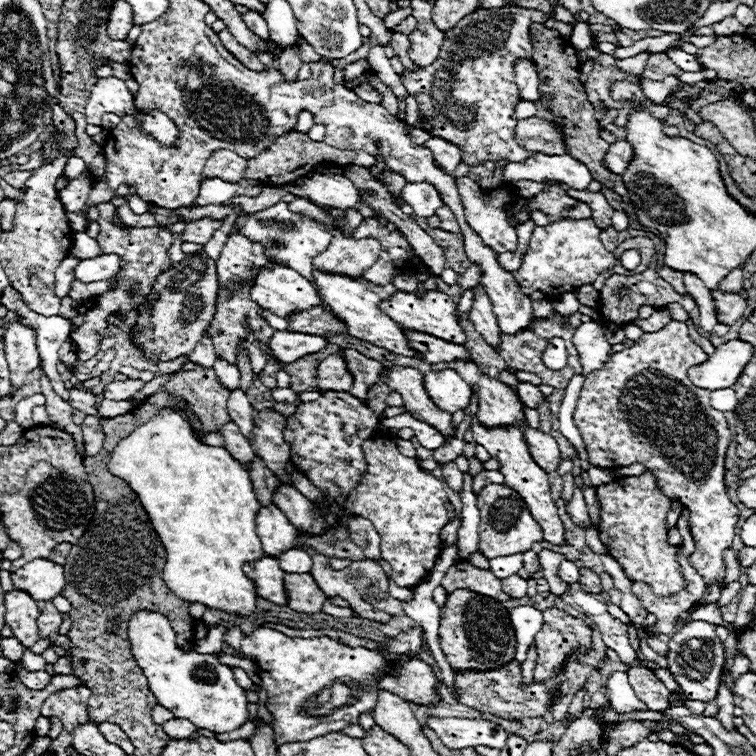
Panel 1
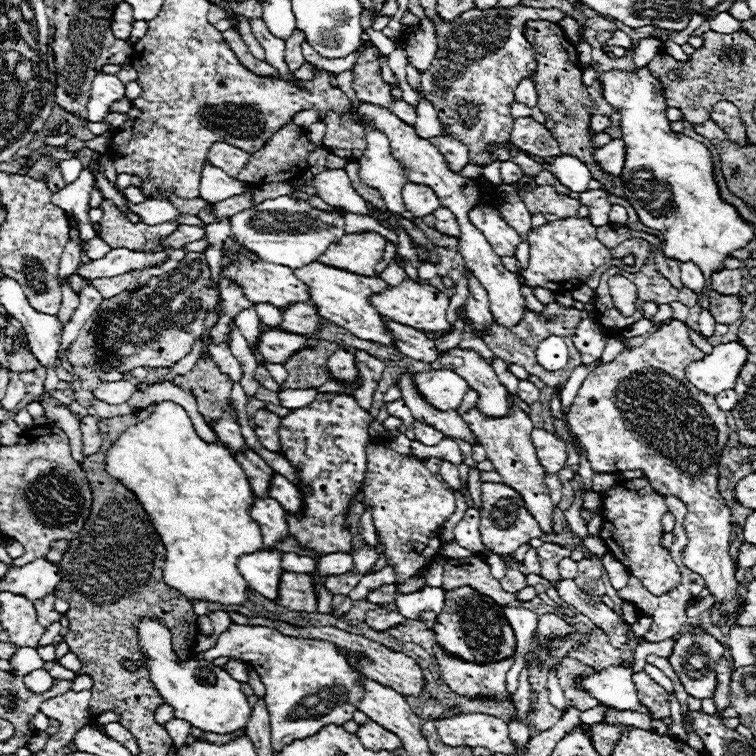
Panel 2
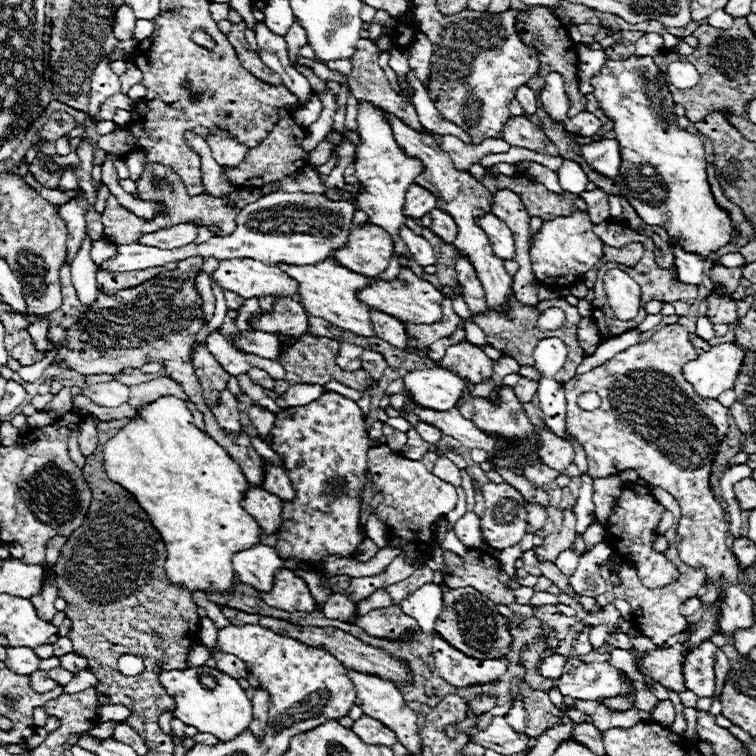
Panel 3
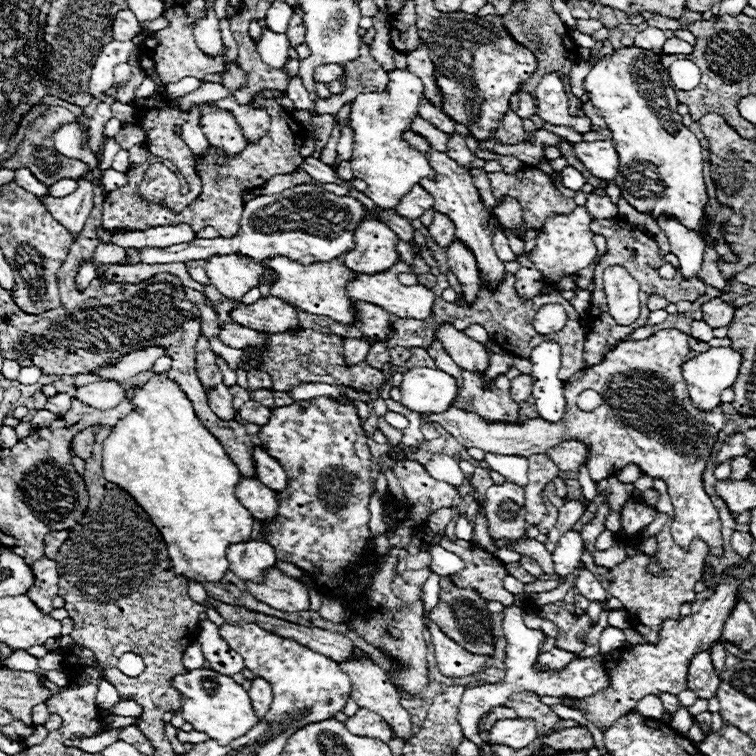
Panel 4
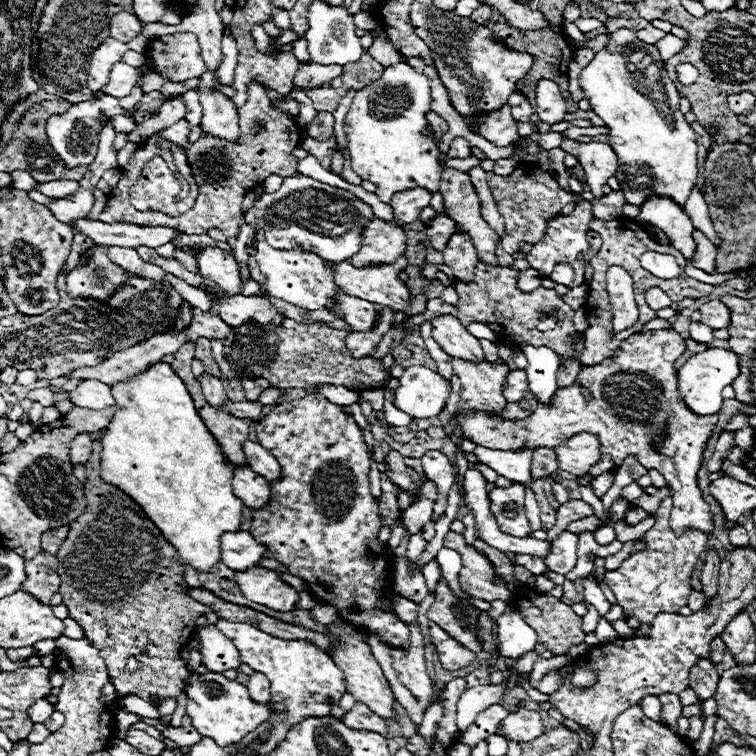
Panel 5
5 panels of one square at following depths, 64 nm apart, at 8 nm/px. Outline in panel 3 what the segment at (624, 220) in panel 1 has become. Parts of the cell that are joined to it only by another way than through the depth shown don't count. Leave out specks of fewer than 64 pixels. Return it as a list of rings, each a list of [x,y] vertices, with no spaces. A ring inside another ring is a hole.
[[[608,195],[608,201],[610,206],[610,217],[615,221],[622,221],[623,214],[622,214],[622,206],[620,204],[620,195]]]

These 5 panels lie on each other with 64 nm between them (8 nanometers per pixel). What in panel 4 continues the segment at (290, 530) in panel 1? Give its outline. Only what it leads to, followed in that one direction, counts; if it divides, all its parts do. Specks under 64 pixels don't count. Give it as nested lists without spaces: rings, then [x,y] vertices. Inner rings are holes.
[[[242,476],[242,480],[236,484],[236,498],[242,502],[242,506],[246,506],[246,510],[250,510],[250,514],[256,520],[274,518],[278,510],[274,490],[264,486],[256,476],[254,478]]]

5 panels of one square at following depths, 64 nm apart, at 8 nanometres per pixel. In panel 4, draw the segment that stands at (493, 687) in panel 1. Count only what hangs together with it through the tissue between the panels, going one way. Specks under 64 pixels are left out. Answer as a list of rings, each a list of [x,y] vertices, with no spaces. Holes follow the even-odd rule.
[[[434,622],[430,624],[430,638],[436,652],[436,666],[444,676],[468,676],[486,664],[486,658],[458,646]]]

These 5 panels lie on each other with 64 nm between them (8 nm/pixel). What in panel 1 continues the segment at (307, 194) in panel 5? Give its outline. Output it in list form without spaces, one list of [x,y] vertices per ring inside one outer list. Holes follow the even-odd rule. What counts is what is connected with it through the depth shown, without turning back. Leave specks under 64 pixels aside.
[[[278,202],[266,210],[260,210],[256,214],[240,214],[234,222],[238,226],[238,232],[244,234],[250,242],[260,242],[266,248],[266,256],[274,262],[288,264],[312,285],[315,286],[312,278],[312,258],[324,252],[330,244],[330,240],[336,236],[336,228],[328,230],[324,224],[316,224],[308,218],[300,218],[298,214],[288,210],[288,202]],[[102,254],[98,258],[86,258],[76,268],[76,278],[80,282],[96,282],[114,278],[120,272],[120,256],[118,254]]]

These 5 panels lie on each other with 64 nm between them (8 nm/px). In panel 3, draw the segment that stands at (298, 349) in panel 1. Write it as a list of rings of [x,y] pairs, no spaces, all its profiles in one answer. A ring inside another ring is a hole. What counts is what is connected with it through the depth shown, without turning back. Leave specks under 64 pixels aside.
[[[252,330],[252,332],[240,332],[236,338],[234,338],[234,346],[244,350],[244,352],[250,352],[250,354],[256,354],[256,356],[262,356],[262,358],[278,358],[278,350],[280,350],[280,340],[294,340],[294,338],[288,338],[288,336],[280,336],[280,334],[270,334],[270,332],[258,332],[258,330]]]

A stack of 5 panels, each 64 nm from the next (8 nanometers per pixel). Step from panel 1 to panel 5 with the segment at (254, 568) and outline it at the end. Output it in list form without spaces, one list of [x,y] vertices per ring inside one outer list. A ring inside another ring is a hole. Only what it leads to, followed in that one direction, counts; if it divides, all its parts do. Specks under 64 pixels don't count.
[[[246,530],[222,534],[220,544],[222,544],[220,546],[222,548],[222,562],[226,566],[230,566],[230,570],[246,570],[250,566],[256,566],[266,550]]]

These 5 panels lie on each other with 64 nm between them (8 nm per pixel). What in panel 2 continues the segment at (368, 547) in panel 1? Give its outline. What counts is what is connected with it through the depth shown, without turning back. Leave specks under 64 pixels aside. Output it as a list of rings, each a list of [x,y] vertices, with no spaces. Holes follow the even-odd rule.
[[[365,510],[364,518],[360,520],[360,534],[362,534],[362,538],[364,538],[366,544],[370,544],[370,546],[376,548],[378,538],[376,538],[376,530],[374,530],[374,524],[372,524],[372,514],[370,510]]]

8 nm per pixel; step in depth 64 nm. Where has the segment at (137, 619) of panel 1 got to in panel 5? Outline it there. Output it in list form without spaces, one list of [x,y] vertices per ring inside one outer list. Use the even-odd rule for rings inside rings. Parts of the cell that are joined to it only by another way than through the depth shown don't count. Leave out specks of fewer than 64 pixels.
[[[206,672],[198,674],[192,680],[192,686],[188,690],[188,704],[186,704],[186,714],[192,718],[194,728],[202,736],[210,736],[218,746],[230,746],[240,742],[244,736],[254,732],[260,724],[264,724],[272,710],[280,712],[280,708],[286,708],[284,704],[258,704],[250,698],[248,688],[236,680],[228,680],[222,674],[216,672]]]

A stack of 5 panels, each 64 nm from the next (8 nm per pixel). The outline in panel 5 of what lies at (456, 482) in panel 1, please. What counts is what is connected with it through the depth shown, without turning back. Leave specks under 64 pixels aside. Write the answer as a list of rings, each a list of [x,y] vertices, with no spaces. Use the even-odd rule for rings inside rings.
[[[426,450],[420,460],[424,466],[426,478],[430,478],[438,490],[438,498],[434,502],[434,522],[436,522],[436,518],[446,510],[446,496],[448,496],[448,488],[454,482],[454,470],[448,458],[438,450]]]

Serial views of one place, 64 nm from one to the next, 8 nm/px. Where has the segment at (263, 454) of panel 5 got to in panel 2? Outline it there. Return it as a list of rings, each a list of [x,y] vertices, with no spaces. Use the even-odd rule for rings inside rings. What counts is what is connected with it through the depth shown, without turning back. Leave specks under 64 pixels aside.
[[[274,472],[272,480],[270,480],[268,494],[270,494],[272,498],[278,498],[278,502],[282,502],[282,508],[284,508],[286,512],[296,514],[296,512],[298,512],[298,506],[302,506],[300,490],[298,490],[288,478],[284,478],[284,476],[278,474],[278,472]]]

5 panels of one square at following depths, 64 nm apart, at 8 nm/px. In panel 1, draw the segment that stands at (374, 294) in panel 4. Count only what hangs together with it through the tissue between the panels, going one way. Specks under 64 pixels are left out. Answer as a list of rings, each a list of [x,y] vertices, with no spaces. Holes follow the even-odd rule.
[[[396,290],[388,300],[382,300],[378,308],[388,314],[394,322],[398,322],[402,328],[418,330],[424,334],[430,334],[434,338],[442,338],[454,344],[462,344],[466,340],[462,326],[456,322],[456,304],[450,296],[446,296],[440,290],[426,290],[422,298],[418,298],[418,292],[402,292]]]

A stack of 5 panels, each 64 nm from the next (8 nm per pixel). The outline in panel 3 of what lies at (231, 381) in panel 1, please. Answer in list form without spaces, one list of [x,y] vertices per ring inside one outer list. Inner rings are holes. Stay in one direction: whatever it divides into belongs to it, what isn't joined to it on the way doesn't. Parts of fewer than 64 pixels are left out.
[[[212,330],[208,334],[206,344],[208,344],[208,350],[214,354],[214,358],[220,362],[220,366],[232,376],[244,374],[250,368],[262,368],[276,380],[276,376],[282,376],[282,372],[284,372],[282,366],[274,360],[266,360],[266,358],[260,358],[260,356],[250,356],[246,352],[236,350],[234,346],[228,344],[228,340],[218,330]]]

